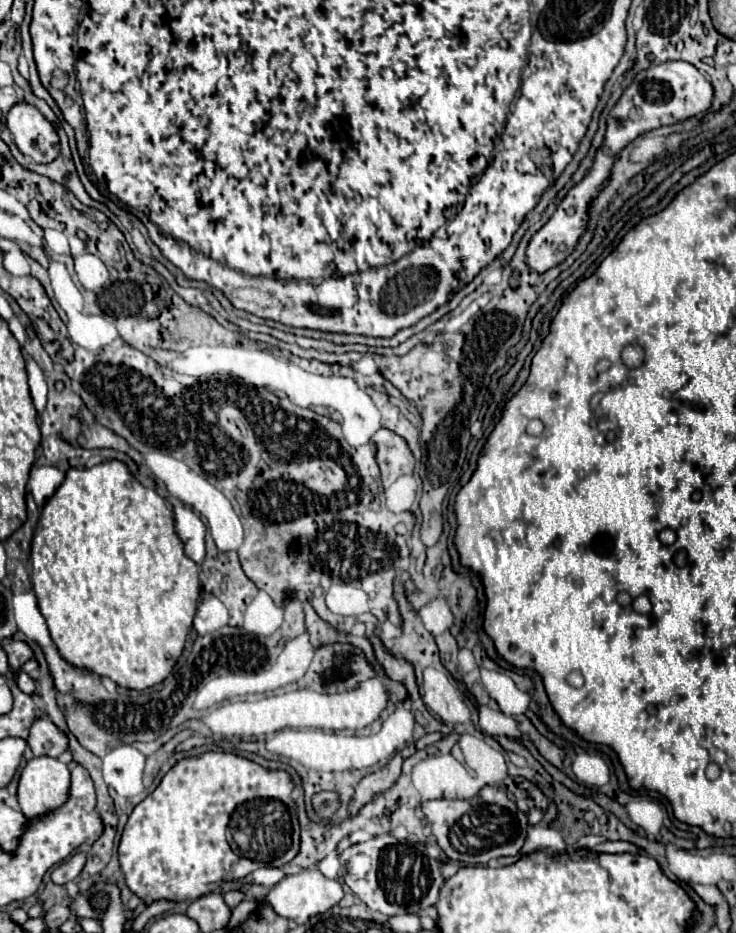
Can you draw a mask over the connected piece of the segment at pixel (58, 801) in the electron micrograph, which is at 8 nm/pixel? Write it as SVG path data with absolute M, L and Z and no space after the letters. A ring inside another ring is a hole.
M34 757L26 763L24 779L18 783L18 803L32 821L56 811L68 801L70 771L54 757Z

